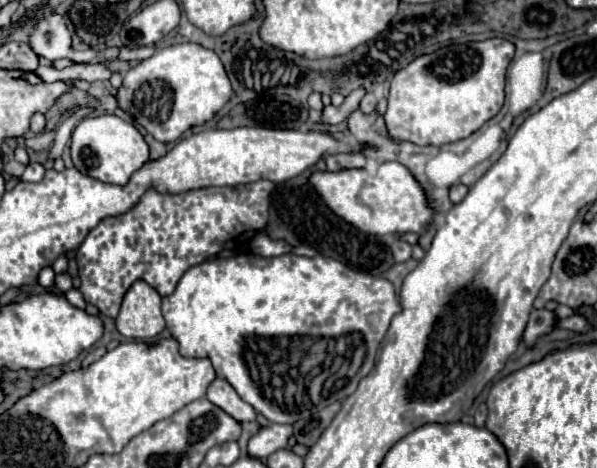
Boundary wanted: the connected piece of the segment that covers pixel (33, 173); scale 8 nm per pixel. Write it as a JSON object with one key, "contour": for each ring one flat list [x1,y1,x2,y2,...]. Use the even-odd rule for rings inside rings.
{"contour":[[31,163,25,167,25,173,21,175,21,181,27,181,27,183,39,183,45,175,45,167,39,165,39,163]]}

